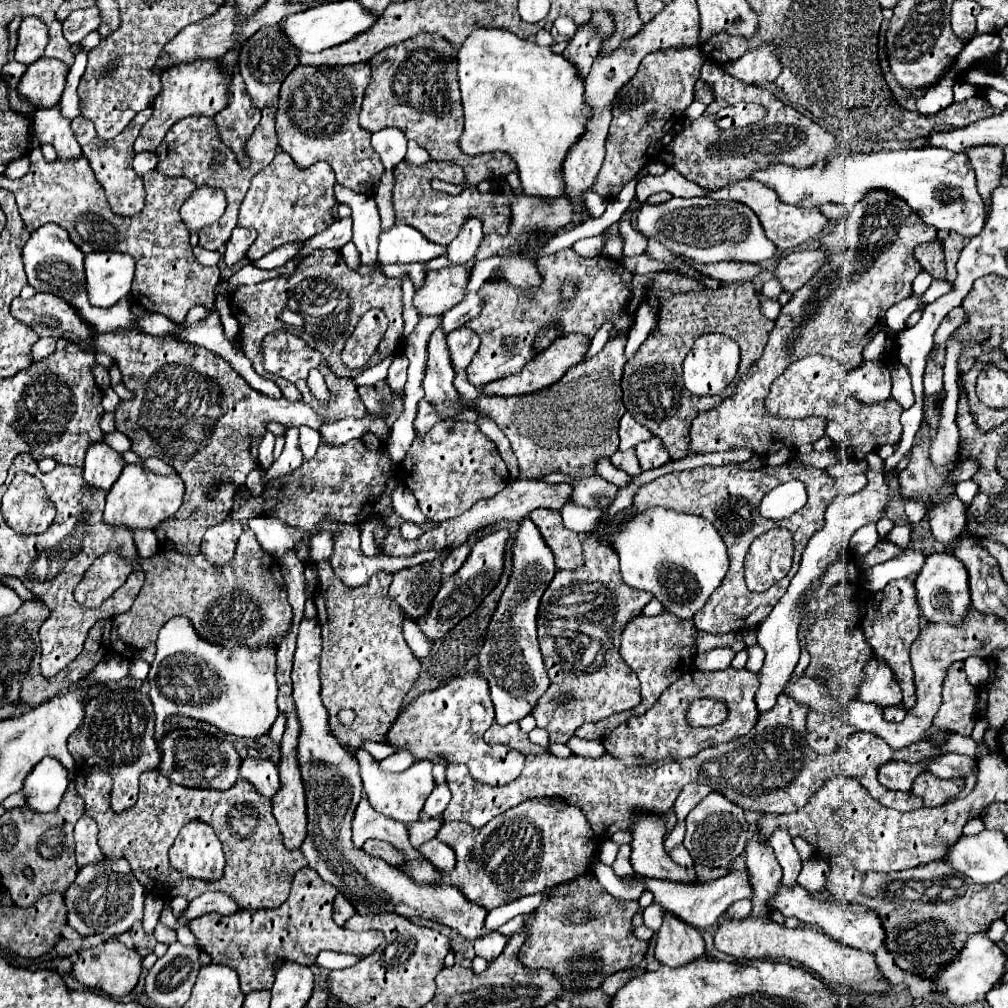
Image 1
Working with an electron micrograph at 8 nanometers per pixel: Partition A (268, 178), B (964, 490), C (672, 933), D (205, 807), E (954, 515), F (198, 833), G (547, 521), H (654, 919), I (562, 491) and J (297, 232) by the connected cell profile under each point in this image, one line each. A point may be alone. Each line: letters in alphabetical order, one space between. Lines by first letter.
A J
B
C
D
E
F
G
H
I

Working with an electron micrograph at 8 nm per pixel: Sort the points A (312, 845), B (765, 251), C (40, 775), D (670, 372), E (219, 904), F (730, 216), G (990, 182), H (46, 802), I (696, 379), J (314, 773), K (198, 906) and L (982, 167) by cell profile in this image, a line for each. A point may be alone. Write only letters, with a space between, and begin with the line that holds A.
A J
B F
C H
D
E K
G L
I

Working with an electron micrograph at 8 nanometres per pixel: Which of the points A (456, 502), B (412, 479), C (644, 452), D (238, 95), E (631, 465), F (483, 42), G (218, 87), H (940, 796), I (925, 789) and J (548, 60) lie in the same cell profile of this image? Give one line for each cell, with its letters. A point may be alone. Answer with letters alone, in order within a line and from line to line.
A B
C
D
E
F J
G
H I

